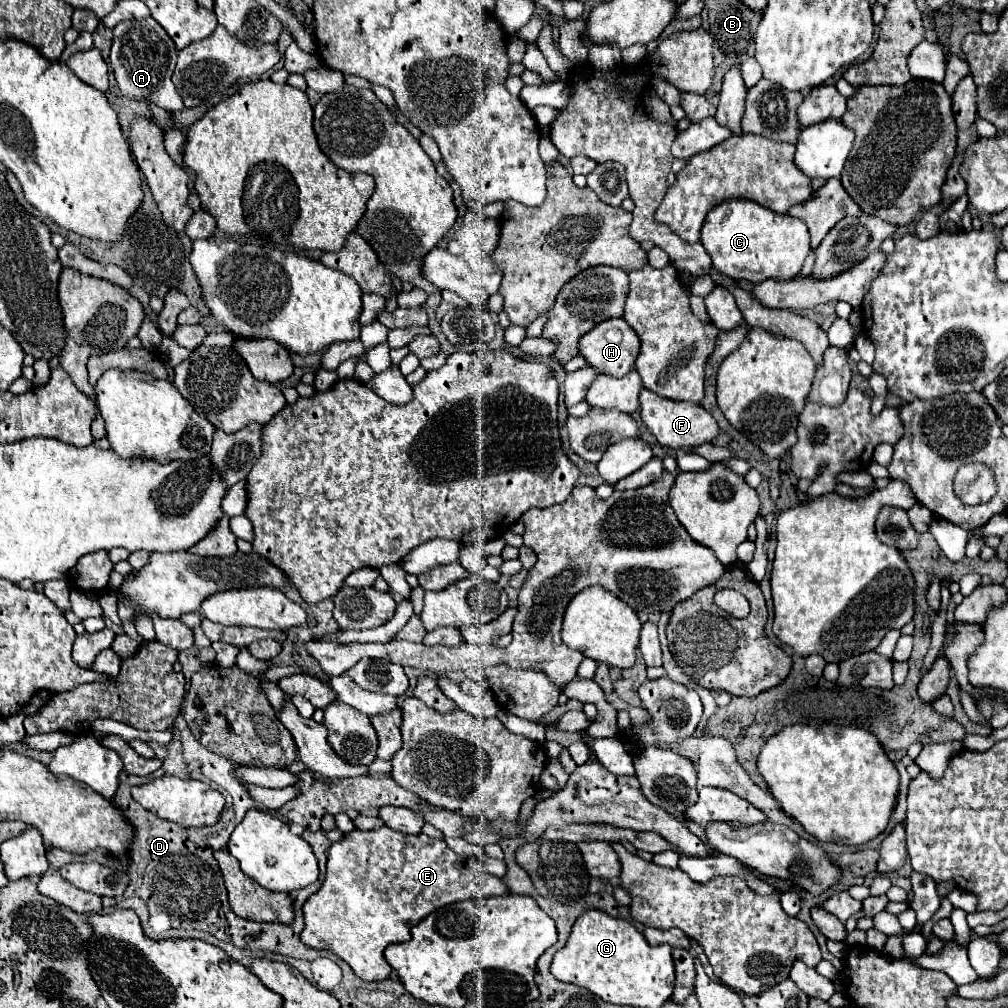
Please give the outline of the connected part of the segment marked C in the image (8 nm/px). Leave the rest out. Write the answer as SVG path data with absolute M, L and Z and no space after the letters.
M740 198L726 200L708 214L700 242L720 274L744 278L754 284L766 278L790 280L802 270L802 264L810 254L810 234L800 218L774 214L756 202Z

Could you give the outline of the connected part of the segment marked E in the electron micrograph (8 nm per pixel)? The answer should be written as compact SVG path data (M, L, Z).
M388 826L378 830L352 830L344 834L340 842L334 842L328 850L328 868L324 884L316 894L312 894L304 904L304 930L300 940L316 950L330 950L340 956L354 972L366 982L384 980L390 976L392 968L384 958L384 948L392 942L406 942L410 938L410 928L418 924L424 916L440 906L454 904L468 898L490 898L508 892L502 878L468 872L468 862L446 846L444 840L436 840L424 834L406 836Z

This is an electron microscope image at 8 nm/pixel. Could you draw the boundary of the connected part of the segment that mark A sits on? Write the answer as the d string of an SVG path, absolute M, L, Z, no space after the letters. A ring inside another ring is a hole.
M148 16L144 20L124 20L118 26L114 26L112 32L114 40L110 50L110 64L122 96L130 100L152 102L168 112L184 110L182 98L170 80L176 68L178 48L166 34L166 30L154 18Z

